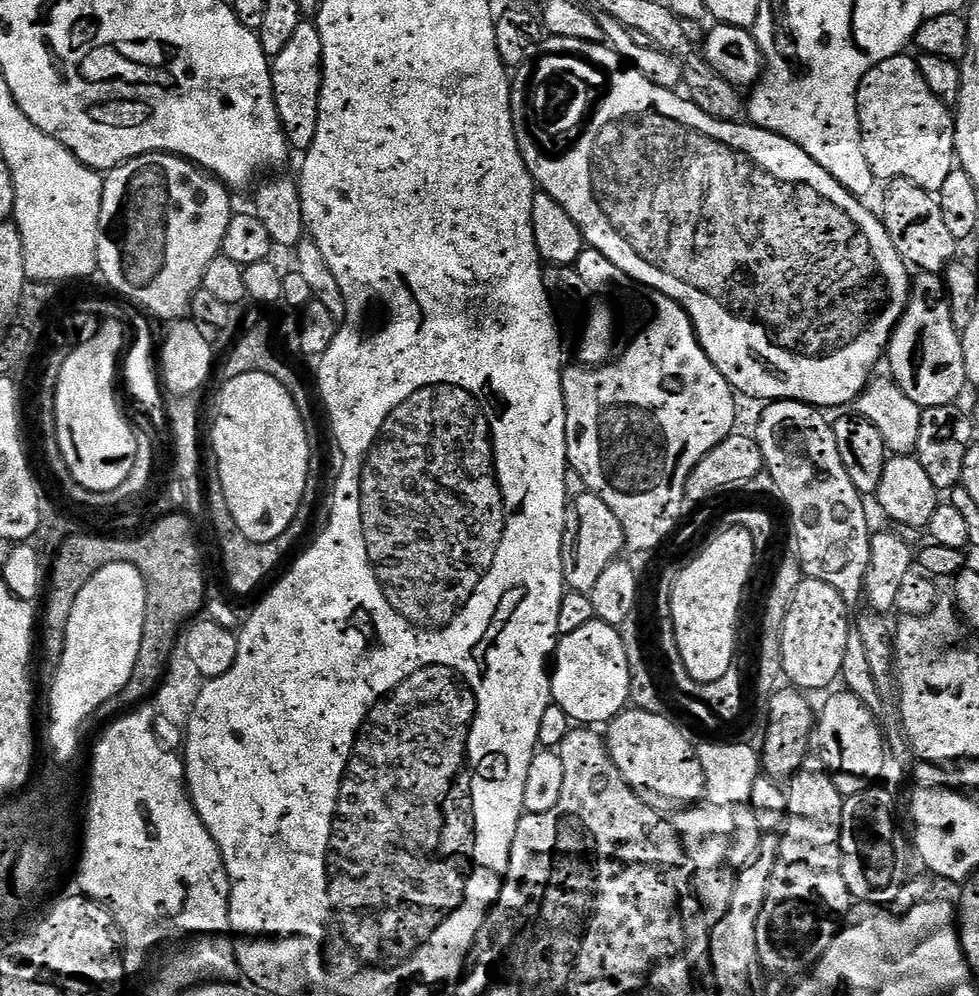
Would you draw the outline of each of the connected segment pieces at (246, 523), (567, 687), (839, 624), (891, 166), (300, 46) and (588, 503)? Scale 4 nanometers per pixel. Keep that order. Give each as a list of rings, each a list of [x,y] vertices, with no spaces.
[[[242,374],[233,380],[224,380],[221,385],[220,401],[216,404],[216,421],[212,424],[212,452],[216,455],[214,463],[220,472],[222,490],[226,494],[226,506],[230,506],[230,514],[234,514],[234,522],[238,522],[238,530],[242,530],[242,534],[246,534],[246,538],[250,538],[250,542],[265,544],[271,540],[278,540],[290,526],[290,522],[294,522],[294,518],[302,511],[303,504],[300,503],[303,502],[304,491],[308,488],[308,471],[312,468],[312,448],[308,445],[309,425],[302,418],[294,398],[286,390],[286,386],[282,386],[282,382],[278,382],[278,378],[270,378],[270,374]]]
[[[594,619],[574,630],[574,634],[560,636],[550,675],[554,703],[577,725],[607,725],[629,707],[630,662],[620,628],[615,624]]]
[[[805,578],[794,590],[792,601],[786,612],[785,624],[781,630],[782,676],[787,683],[797,690],[813,694],[819,688],[831,689],[832,683],[841,679],[843,659],[846,653],[847,628],[850,621],[850,609],[842,602],[842,594],[834,590],[834,586],[826,586],[826,582],[818,582]]]
[[[908,54],[886,58],[862,78],[856,105],[862,150],[877,181],[909,180],[922,190],[939,193],[956,164],[954,116],[926,86],[919,63]]]
[[[302,22],[290,42],[286,42],[286,50],[271,61],[272,89],[274,102],[278,110],[280,125],[284,128],[284,137],[289,145],[303,154],[314,142],[314,134],[318,134],[318,106],[320,105],[320,87],[324,77],[324,69],[320,55],[322,54],[322,38],[318,34],[315,23]]]
[[[586,491],[571,501],[562,538],[564,583],[571,591],[592,593],[606,566],[617,563],[621,559],[620,551],[625,551],[625,548],[622,522],[618,522],[602,498]]]

